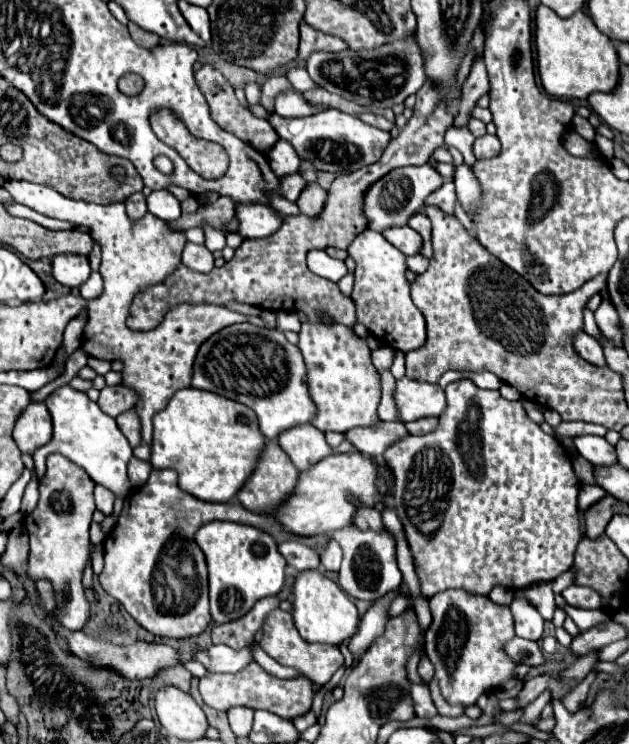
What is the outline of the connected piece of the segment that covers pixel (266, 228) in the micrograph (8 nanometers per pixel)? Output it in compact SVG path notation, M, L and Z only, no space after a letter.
M240 205L238 207L238 233L244 239L268 237L282 225L282 217L264 205Z

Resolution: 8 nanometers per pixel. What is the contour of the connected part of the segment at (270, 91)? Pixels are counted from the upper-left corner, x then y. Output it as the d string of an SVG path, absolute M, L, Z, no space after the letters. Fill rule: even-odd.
M270 77L264 85L262 85L262 97L260 97L260 105L272 113L274 111L274 99L280 91L286 91L286 89L292 89L292 85L288 83L286 77Z

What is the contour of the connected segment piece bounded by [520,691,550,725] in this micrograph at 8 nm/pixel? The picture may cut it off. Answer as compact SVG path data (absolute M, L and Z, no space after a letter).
M544 691L538 699L534 699L534 703L530 703L530 705L524 709L520 721L526 723L526 725L534 725L534 721L540 719L540 713L542 713L542 709L544 709L544 705L546 705L548 701L550 701L550 693Z

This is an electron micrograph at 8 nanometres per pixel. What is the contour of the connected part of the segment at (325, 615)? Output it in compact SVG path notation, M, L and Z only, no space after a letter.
M320 571L298 573L294 579L292 595L294 595L294 599L292 599L294 625L304 641L340 645L356 633L356 627L360 621L356 605L332 579L328 579Z

